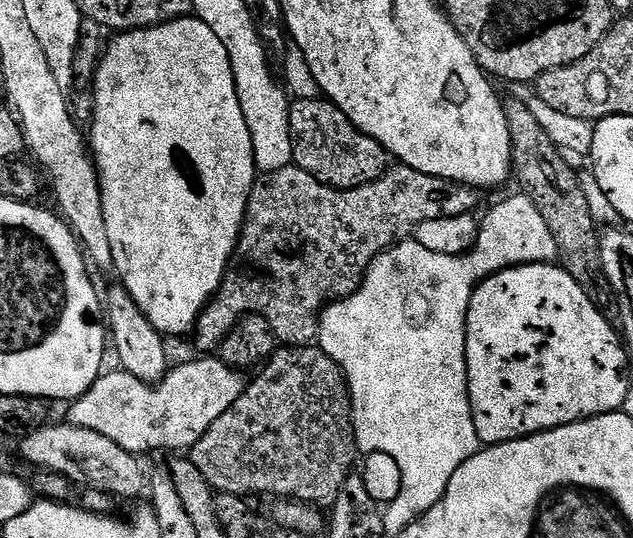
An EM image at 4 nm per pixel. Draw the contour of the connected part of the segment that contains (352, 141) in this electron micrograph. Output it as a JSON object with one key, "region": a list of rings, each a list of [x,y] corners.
{"region":[[[293,100],[289,105],[289,133],[293,147],[293,164],[307,170],[319,182],[330,184],[333,188],[358,188],[375,182],[390,167],[391,157],[381,143],[363,134],[349,121],[347,114],[339,110],[330,100]]]}

